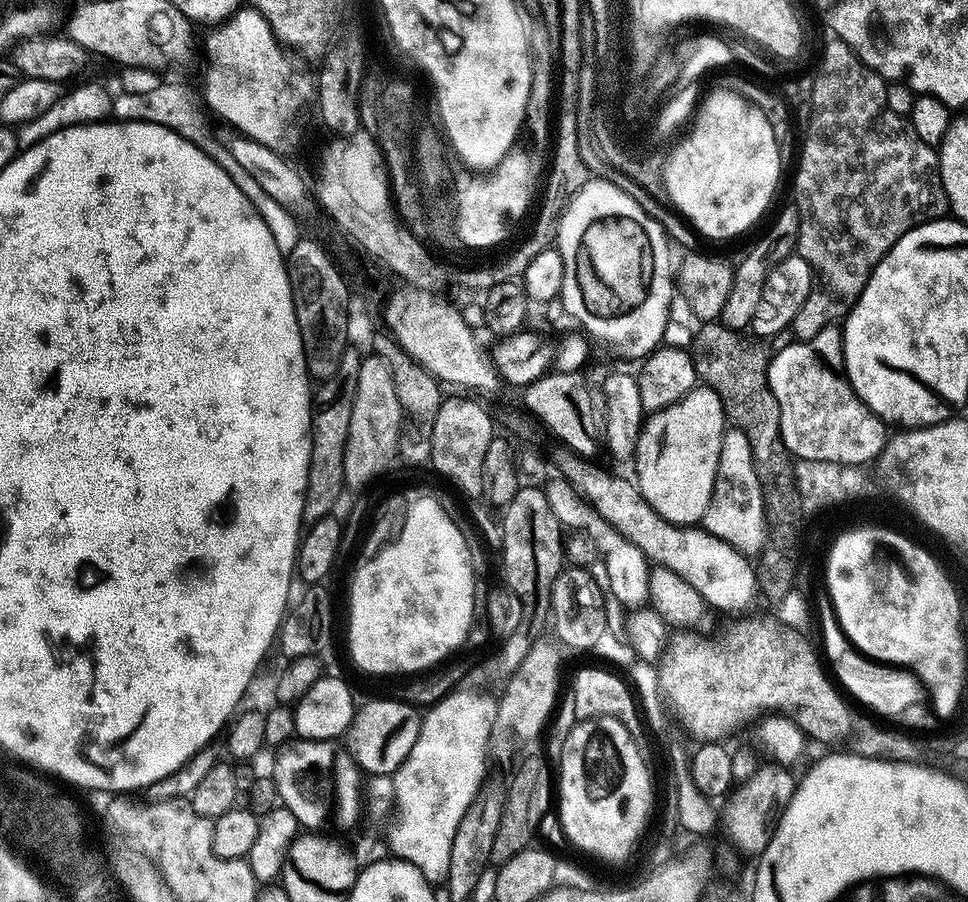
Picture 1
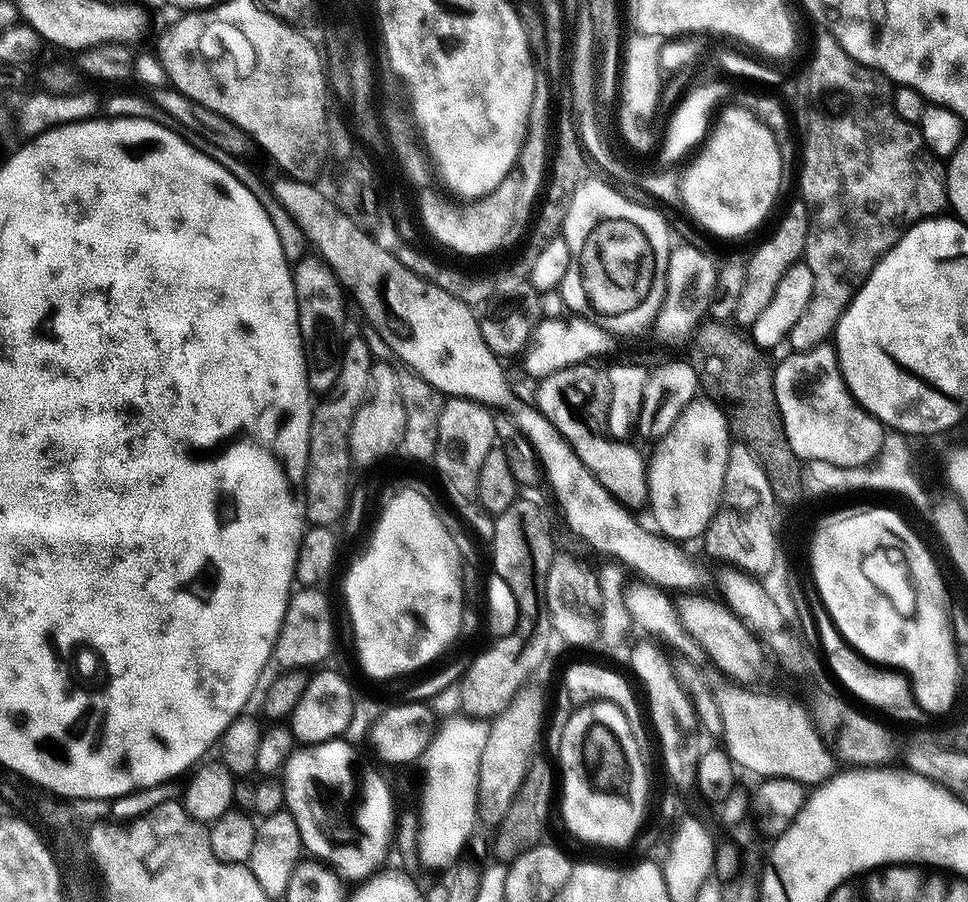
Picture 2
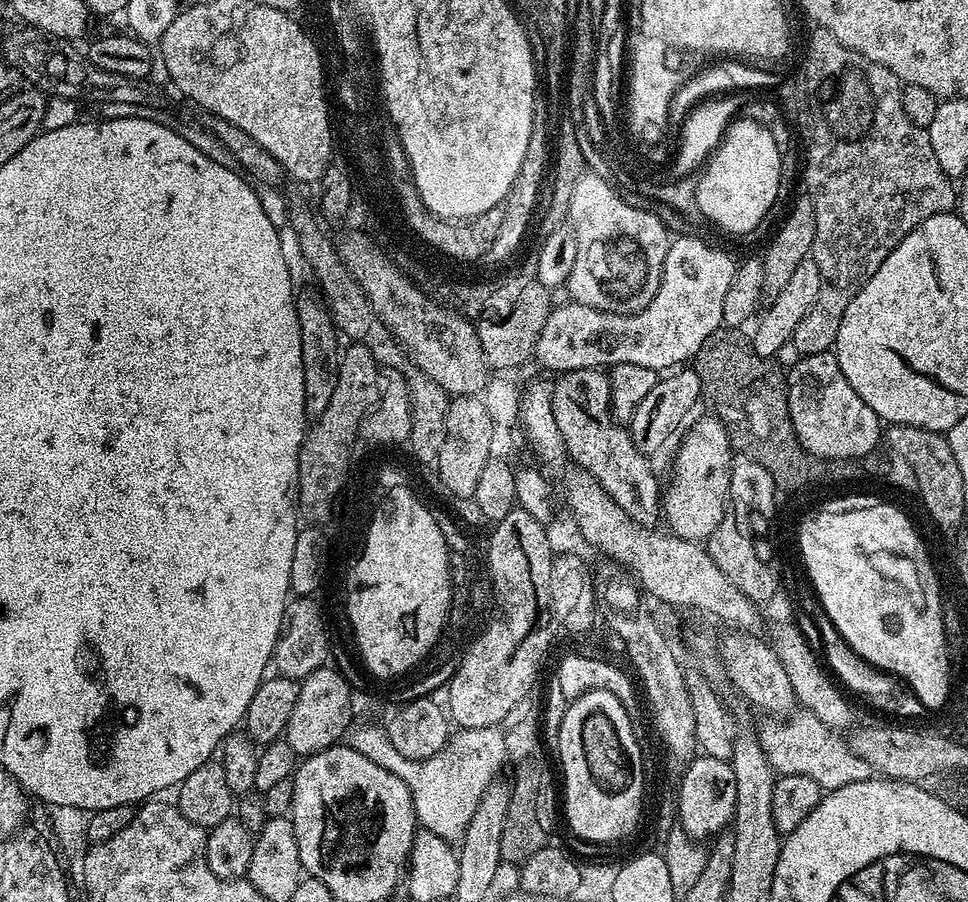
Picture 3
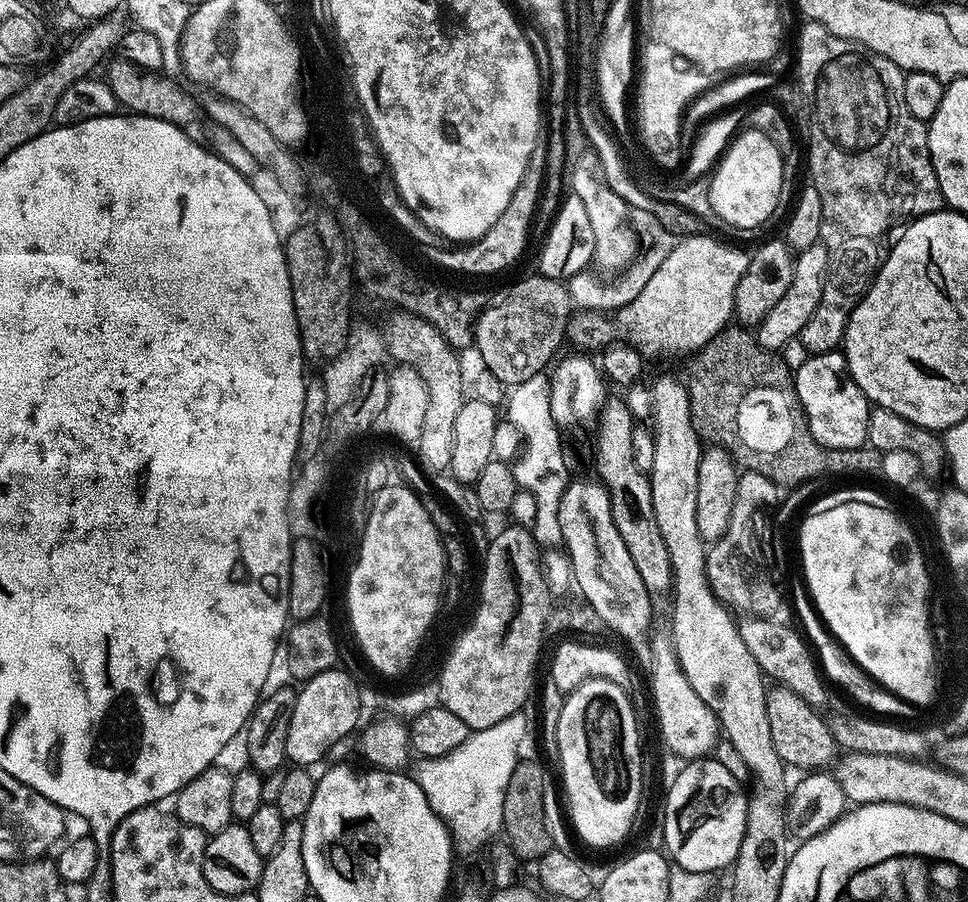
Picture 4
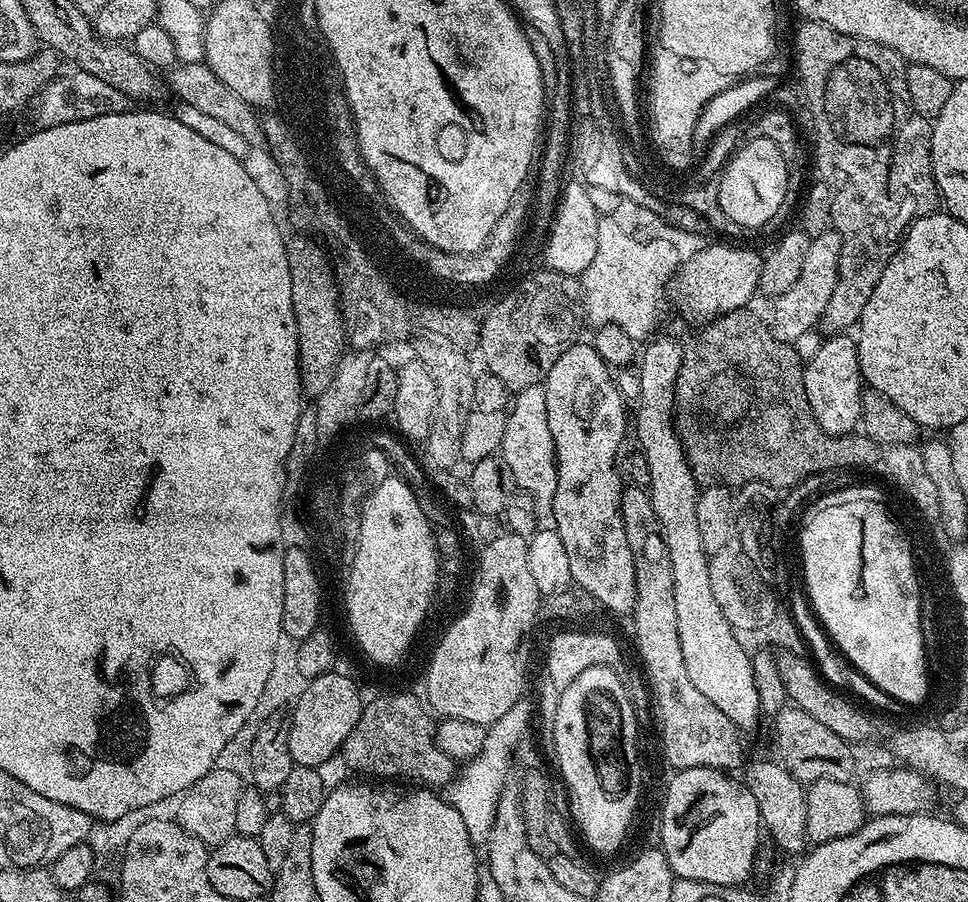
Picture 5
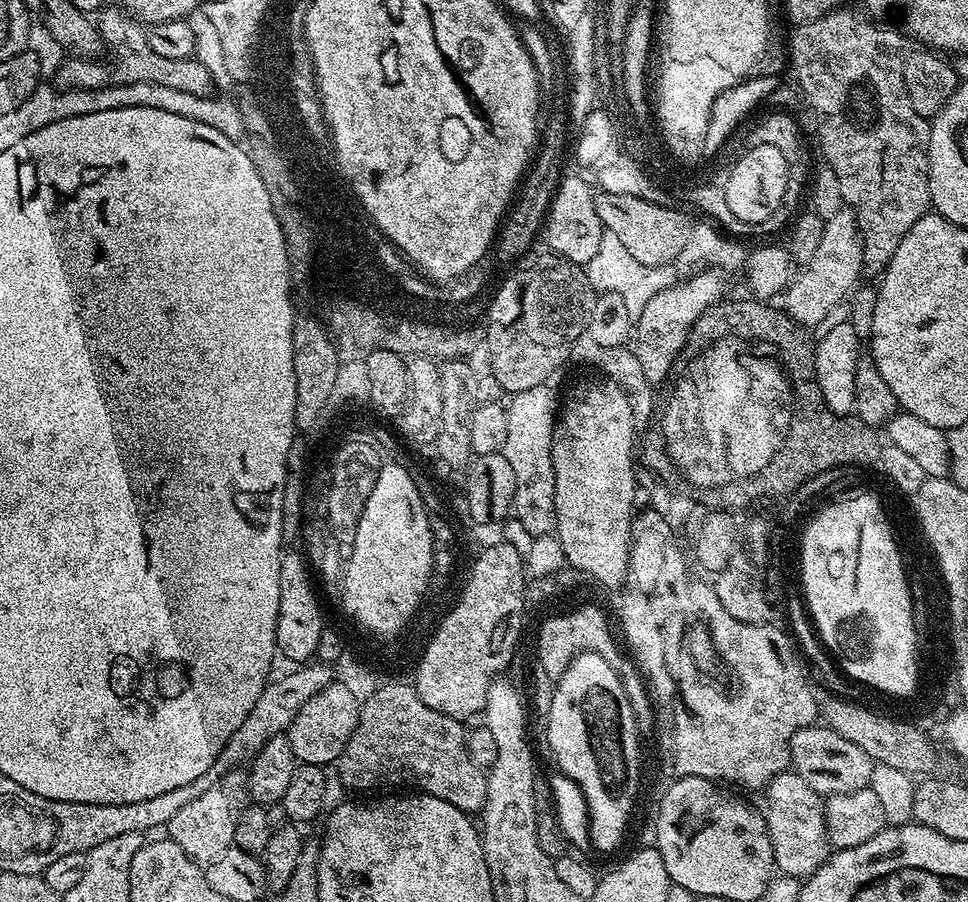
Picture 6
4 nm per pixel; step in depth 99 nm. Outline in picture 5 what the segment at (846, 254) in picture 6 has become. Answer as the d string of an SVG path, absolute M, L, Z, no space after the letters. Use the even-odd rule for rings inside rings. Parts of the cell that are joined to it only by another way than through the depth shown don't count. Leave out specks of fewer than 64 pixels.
M821 230L809 239L806 258L802 261L802 271L794 281L794 286L790 286L790 290L786 290L771 301L770 327L777 338L785 342L793 342L803 333L819 325L822 314L826 310L826 302L830 302L830 294L834 294L834 282L840 277L839 257L840 236L835 230Z

